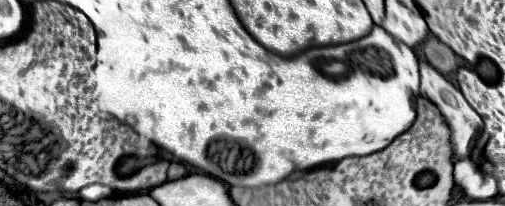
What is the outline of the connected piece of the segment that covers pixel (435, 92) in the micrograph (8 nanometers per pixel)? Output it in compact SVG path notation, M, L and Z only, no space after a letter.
M420 58L418 64L420 64L420 92L422 92L422 96L430 98L430 100L438 106L438 110L440 110L442 116L444 116L444 120L448 122L454 158L456 158L456 160L468 158L470 152L472 152L472 146L474 146L474 142L476 142L476 138L478 138L478 134L480 134L482 128L484 128L484 122L482 122L480 114L466 102L466 98L462 96L462 92L460 92L456 86L452 86L440 72L436 72L426 60Z

